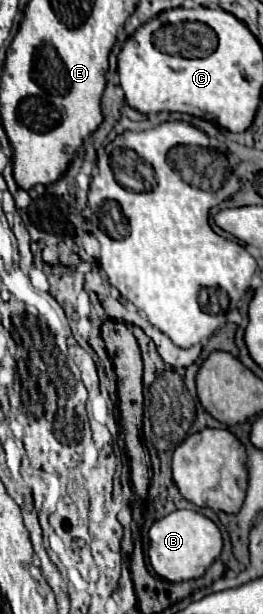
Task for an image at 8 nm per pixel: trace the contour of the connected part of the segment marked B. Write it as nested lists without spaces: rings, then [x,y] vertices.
[[[177,509],[155,521],[149,529],[149,559],[157,575],[167,581],[189,581],[201,577],[209,565],[219,559],[223,537],[219,527],[205,515],[191,509]]]

